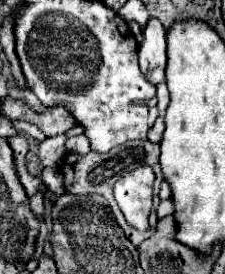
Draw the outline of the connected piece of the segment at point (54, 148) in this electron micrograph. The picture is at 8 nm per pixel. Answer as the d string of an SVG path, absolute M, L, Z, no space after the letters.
M65 135L45 139L39 143L39 163L43 167L59 167L59 163L65 159Z

